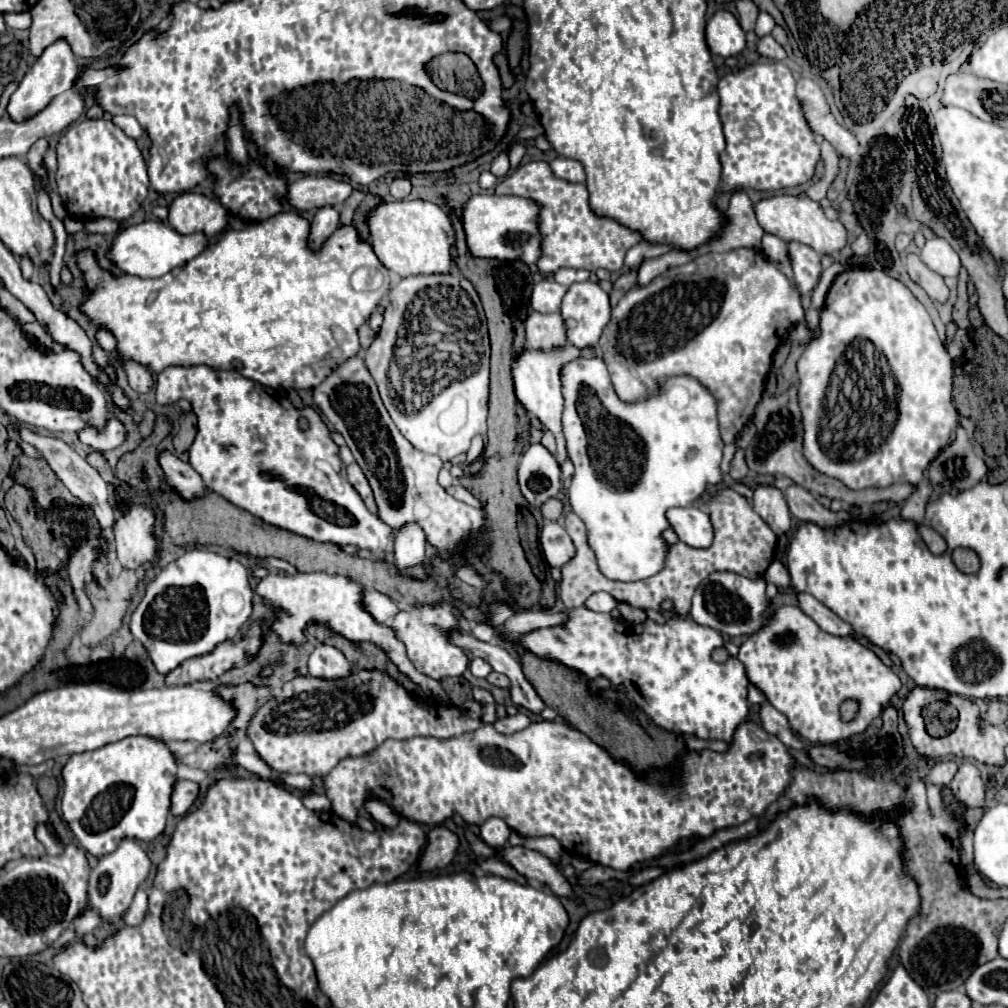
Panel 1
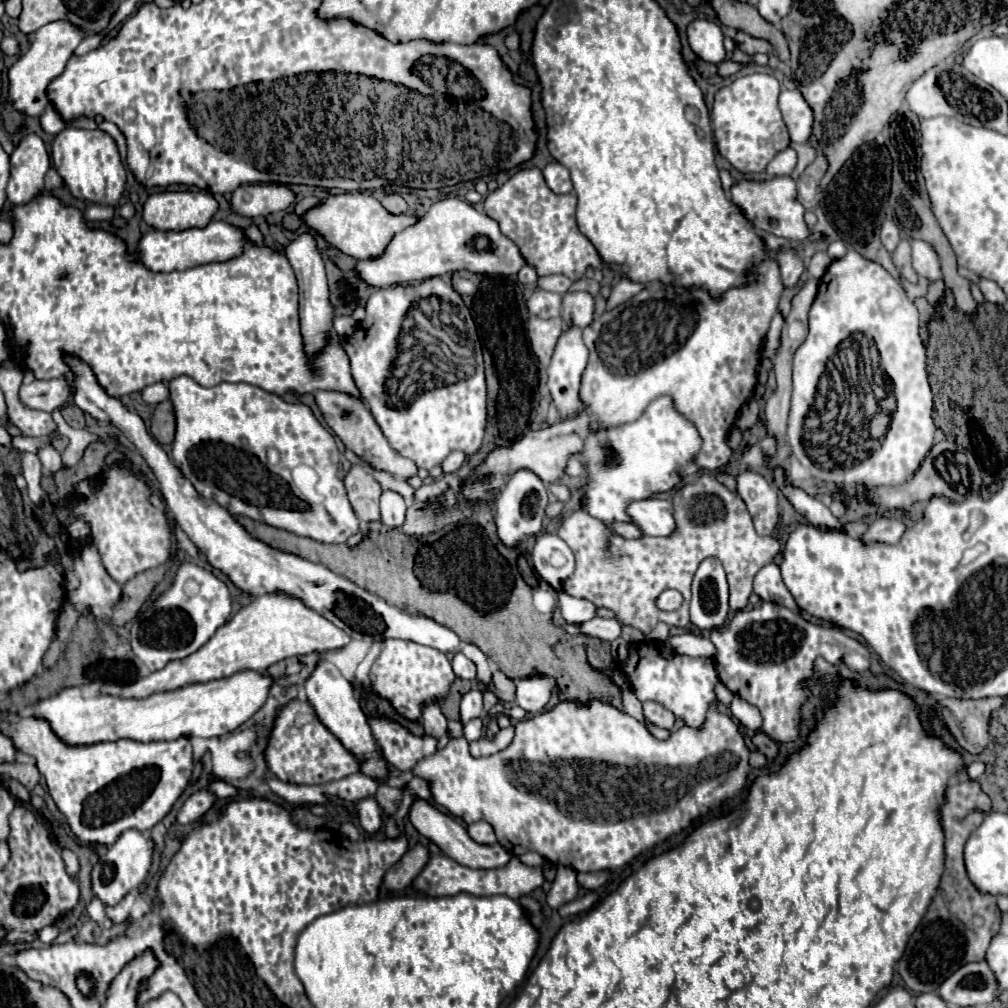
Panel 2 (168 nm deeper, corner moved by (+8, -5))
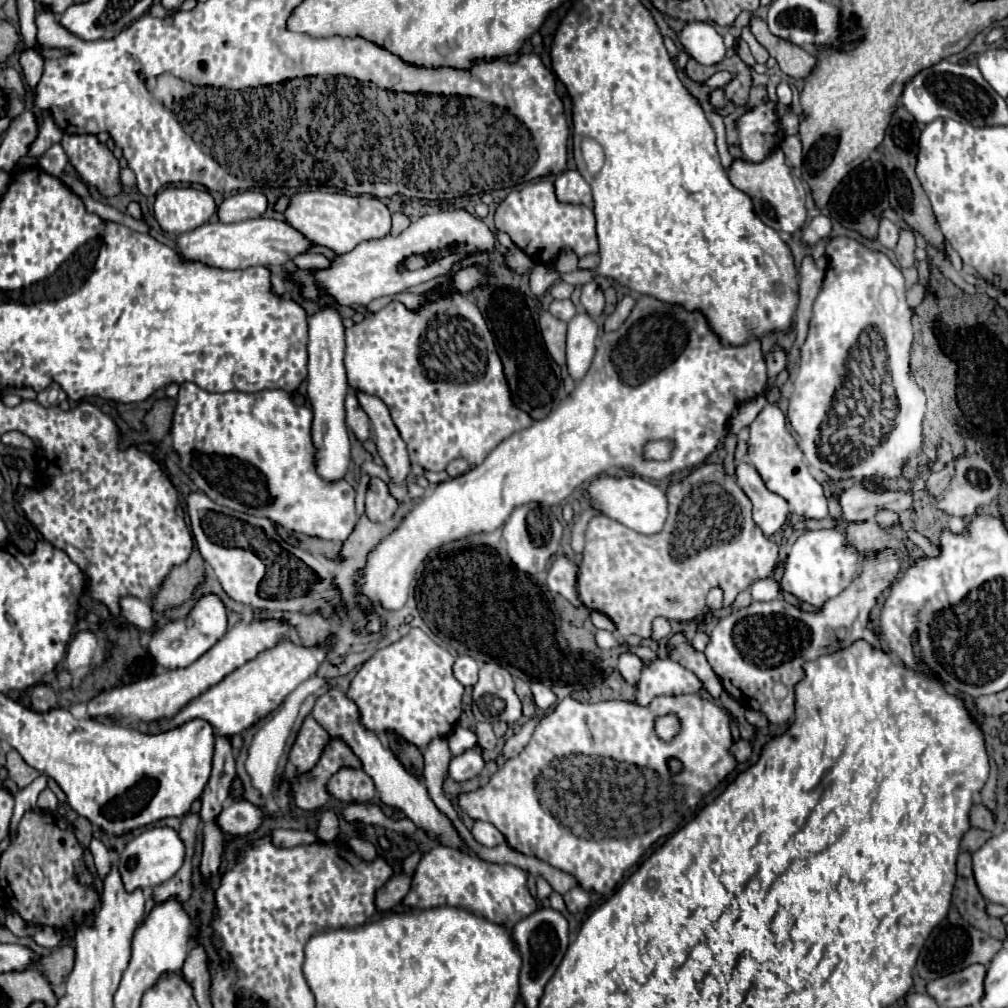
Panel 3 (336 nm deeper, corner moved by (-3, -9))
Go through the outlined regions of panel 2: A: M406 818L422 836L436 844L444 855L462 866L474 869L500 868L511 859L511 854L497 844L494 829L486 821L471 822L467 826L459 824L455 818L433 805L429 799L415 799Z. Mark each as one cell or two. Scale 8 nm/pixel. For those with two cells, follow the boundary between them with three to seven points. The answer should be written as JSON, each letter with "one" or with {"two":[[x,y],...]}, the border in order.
{"A":{"two":[[466,826],[467,833],[475,841],[484,844],[496,843]]}}

